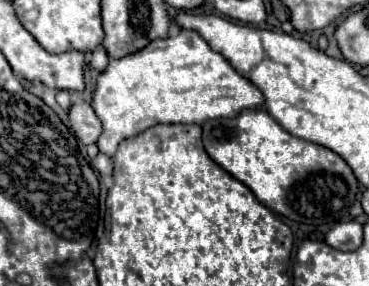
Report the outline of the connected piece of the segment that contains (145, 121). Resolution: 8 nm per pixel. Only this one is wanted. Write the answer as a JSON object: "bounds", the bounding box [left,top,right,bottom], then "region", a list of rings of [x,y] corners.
{"bounds":[91,31,263,157],"region":[[[179,31],[175,37],[159,39],[135,55],[109,59],[105,73],[97,79],[91,107],[103,123],[97,147],[113,157],[121,139],[135,137],[155,123],[201,125],[207,119],[235,117],[243,109],[263,107],[263,93],[243,79],[223,55],[211,51],[195,31]]]}

